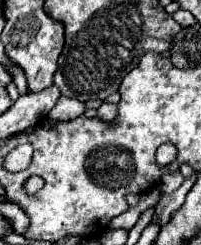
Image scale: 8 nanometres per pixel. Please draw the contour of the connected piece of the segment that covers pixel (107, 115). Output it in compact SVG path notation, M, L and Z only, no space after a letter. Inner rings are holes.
M103 102L101 108L97 110L97 116L99 116L103 122L115 122L115 120L117 120L117 106Z

